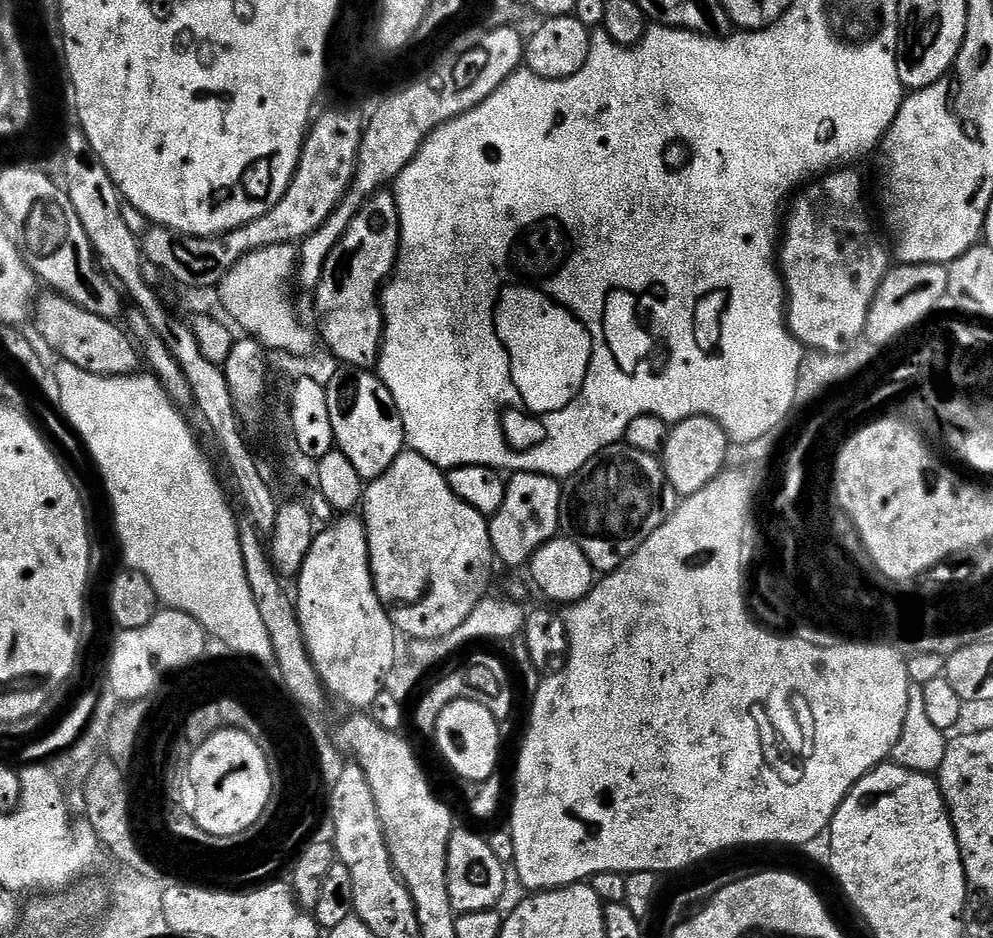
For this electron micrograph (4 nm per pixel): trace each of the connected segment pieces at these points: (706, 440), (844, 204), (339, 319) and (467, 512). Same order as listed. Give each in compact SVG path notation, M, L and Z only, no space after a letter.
M695 416L673 425L669 429L660 457L668 483L676 491L677 497L693 496L722 472L727 465L728 448L730 449L728 435L709 416Z
M833 170L827 174L821 175L819 178L813 179L811 183L801 187L799 191L795 193L794 199L787 209L786 223L782 228L782 239L778 244L778 267L780 269L780 275L784 278L786 323L789 333L791 333L793 337L802 338L804 344L817 344L828 349L840 349L845 341L852 340L852 337L856 336L857 332L860 330L860 325L863 323L868 300L872 300L872 298L876 296L880 284L884 281L884 275L890 270L890 263L888 264L888 256L890 260L889 245L887 248L887 246L876 237L876 232L872 229L872 220L868 217L868 208L864 205L864 180L858 173L848 171L852 170Z
M381 190L372 196L358 210L350 222L346 234L330 250L322 278L314 290L316 296L316 320L320 323L320 336L324 344L340 359L341 365L349 368L377 367L380 358L380 346L384 342L384 309L382 307L382 289L391 277L396 266L396 255L400 253L400 207L391 191Z
M411 450L400 452L398 458L394 458L391 466L377 480L371 481L365 487L362 501L362 519L364 521L364 529L368 535L368 557L372 567L376 593L380 601L384 603L384 608L388 612L388 617L392 619L392 624L395 626L397 633L404 635L405 632L413 641L441 639L444 635L450 634L452 630L461 626L462 622L470 617L471 611L478 606L480 600L489 595L490 590L488 590L488 587L492 584L494 553L490 542L488 520L478 510L474 510L474 506L462 502L462 498L458 498L458 494L454 494L454 490L450 490L447 475L437 464L431 464L429 460L422 458L422 454Z

